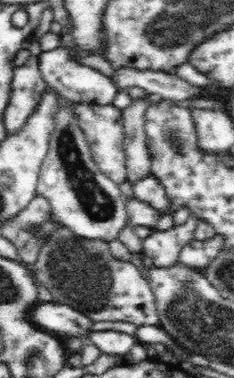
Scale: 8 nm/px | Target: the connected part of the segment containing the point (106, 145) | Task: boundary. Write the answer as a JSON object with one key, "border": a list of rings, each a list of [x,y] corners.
{"border":[[[81,100],[74,104],[70,102],[69,112],[77,122],[77,126],[80,127],[81,133],[85,135],[85,141],[88,141],[92,158],[96,161],[100,171],[117,185],[127,180],[122,110],[113,105],[104,106],[100,103],[87,103],[86,100]]]}

